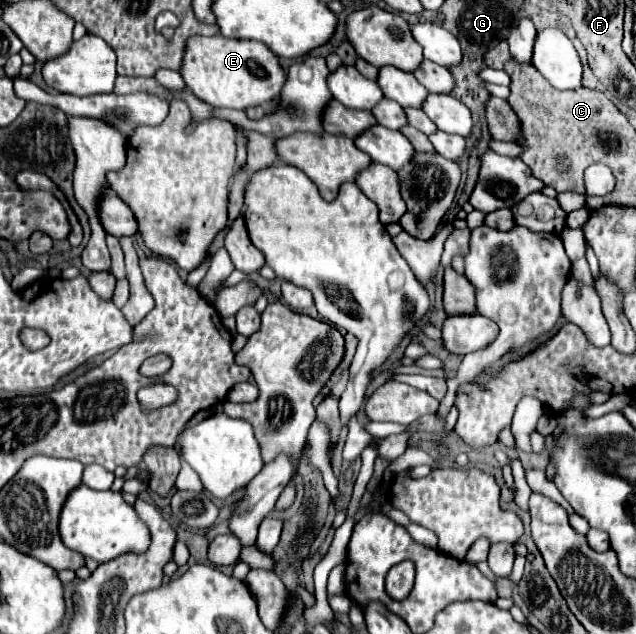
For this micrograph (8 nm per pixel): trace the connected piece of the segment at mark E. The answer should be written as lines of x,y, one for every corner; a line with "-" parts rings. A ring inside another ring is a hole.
221,35
189,37
189,41
185,41
185,53
179,73
185,81
185,87
201,101
213,107
241,111
253,105
265,105
273,101
273,97
281,93
287,77
269,47
261,45
259,41
229,39

